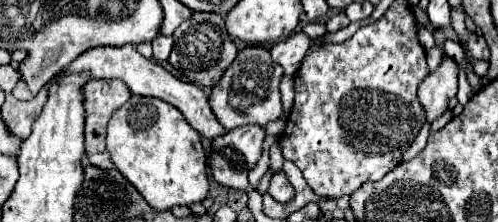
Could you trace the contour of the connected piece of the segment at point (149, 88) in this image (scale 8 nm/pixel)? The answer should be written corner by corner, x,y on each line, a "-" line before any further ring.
135,46
91,48
91,50
83,52
77,60
73,60
69,64
69,72
83,72
83,70
89,70
91,78
121,78
129,86
129,90
133,94
153,96
153,98
159,98
159,100
165,100
165,102
173,104
175,108
179,108
183,112
187,122
207,140
215,140
217,136
223,136
223,132
225,132
225,128
215,118
215,114
213,114
213,110
211,110
209,102
207,102
207,96
205,96
205,92
201,88
197,88
195,84
187,84
187,82
177,80
163,66
155,64
153,60
143,58
135,50

